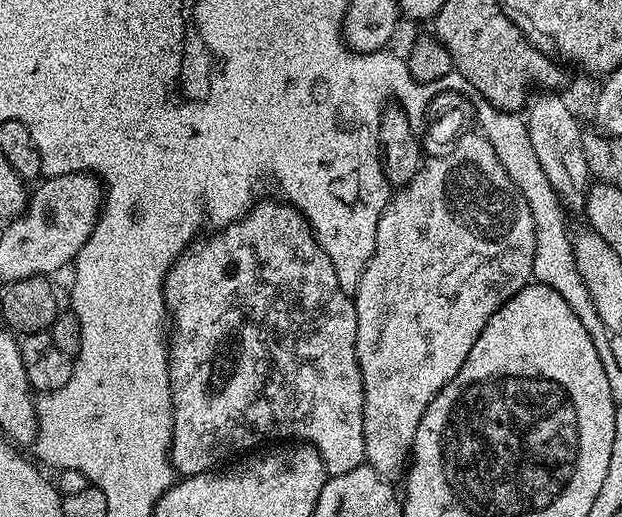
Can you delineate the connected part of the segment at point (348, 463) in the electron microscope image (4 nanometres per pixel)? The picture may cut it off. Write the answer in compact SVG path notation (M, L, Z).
M277 198L263 200L254 203L236 224L226 224L216 229L212 233L214 236L190 244L165 275L165 311L171 321L167 343L173 403L173 441L169 447L169 461L173 464L174 473L182 477L197 476L200 472L216 469L222 462L264 445L261 444L264 440L313 445L319 458L323 458L326 477L347 474L347 470L355 470L360 464L366 463L363 442L363 378L357 361L357 305L354 297L339 286L331 258L327 258L323 246L319 246L311 225L306 222L300 210Z

